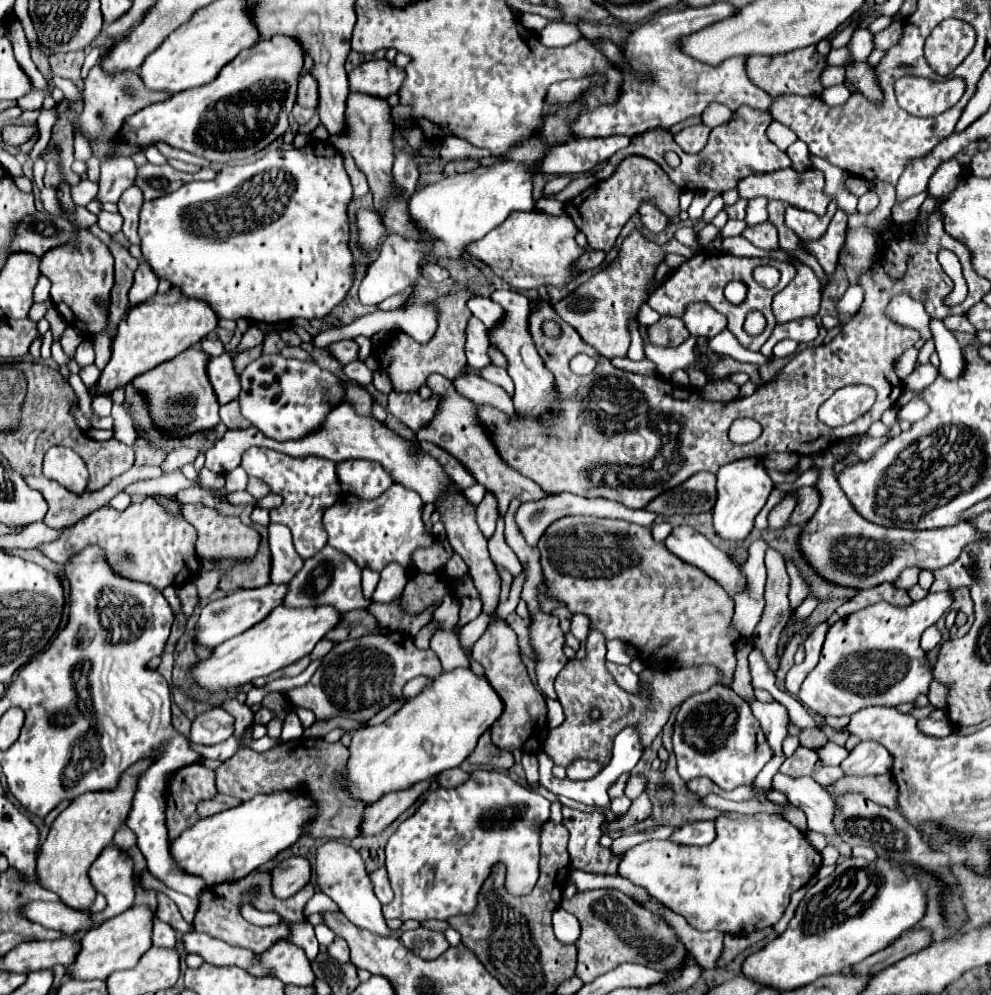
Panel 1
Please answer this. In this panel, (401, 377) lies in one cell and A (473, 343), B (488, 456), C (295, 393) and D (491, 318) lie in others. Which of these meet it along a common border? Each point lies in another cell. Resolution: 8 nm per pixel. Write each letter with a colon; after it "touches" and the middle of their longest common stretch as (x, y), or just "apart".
A: touches (465, 340)
B: touches (437, 373)
C: apart
D: touches (467, 306)

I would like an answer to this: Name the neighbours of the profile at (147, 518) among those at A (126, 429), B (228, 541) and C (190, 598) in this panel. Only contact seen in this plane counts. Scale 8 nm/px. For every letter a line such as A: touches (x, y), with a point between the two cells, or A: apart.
A: apart
B: touches (197, 535)
C: touches (184, 583)

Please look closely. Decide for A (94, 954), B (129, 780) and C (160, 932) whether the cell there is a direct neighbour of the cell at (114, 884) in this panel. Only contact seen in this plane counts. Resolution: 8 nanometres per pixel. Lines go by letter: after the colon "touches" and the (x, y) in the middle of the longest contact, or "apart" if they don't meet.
A: touches (113, 916)
B: touches (90, 866)
C: apart

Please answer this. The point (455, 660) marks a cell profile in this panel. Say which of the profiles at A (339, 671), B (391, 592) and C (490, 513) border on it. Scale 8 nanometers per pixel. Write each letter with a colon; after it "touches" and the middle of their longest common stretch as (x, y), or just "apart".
A: touches (438, 658)
B: apart
C: apart

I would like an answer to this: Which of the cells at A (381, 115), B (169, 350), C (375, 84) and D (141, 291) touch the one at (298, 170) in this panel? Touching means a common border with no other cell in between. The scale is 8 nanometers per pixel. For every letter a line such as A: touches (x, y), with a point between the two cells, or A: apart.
A: touches (335, 148)
B: touches (196, 299)
C: apart
D: touches (151, 268)

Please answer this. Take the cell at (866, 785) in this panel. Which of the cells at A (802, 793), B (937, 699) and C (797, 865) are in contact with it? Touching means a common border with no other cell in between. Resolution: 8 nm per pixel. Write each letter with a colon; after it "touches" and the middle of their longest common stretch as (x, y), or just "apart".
A: touches (828, 792)
B: apart
C: apart

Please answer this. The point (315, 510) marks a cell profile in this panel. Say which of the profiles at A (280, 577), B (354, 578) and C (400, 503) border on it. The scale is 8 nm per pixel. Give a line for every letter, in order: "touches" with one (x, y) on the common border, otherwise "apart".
A: touches (291, 537)
B: touches (316, 553)
C: touches (322, 515)

